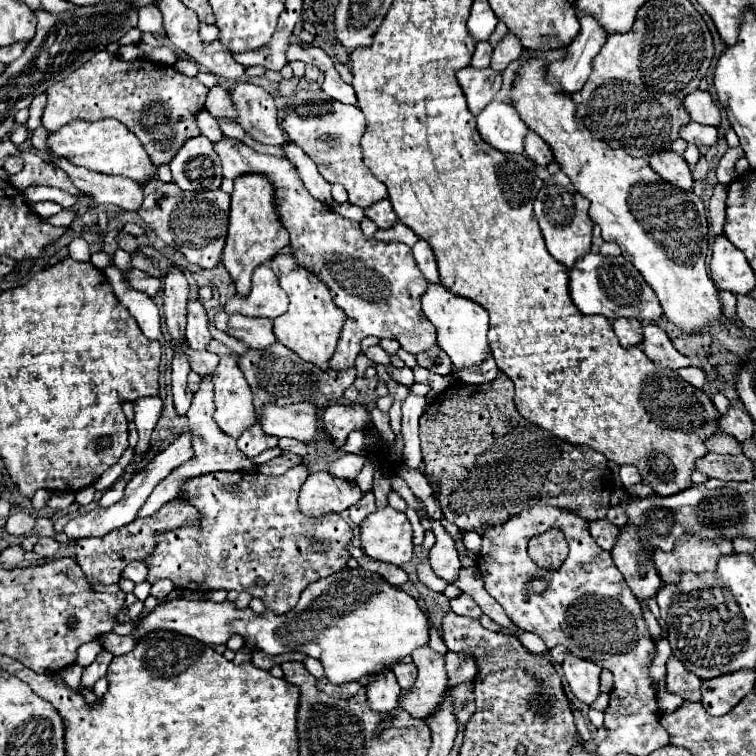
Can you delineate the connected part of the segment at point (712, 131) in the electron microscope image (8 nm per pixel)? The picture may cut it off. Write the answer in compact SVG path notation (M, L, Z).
M691 121L679 129L679 137L685 139L687 143L713 147L717 143L717 129L711 125L701 125L697 121Z

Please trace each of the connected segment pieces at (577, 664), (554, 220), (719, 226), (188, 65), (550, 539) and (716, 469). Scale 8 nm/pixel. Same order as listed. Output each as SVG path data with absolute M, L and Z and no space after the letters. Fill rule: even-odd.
M567 653L561 667L563 667L563 675L571 687L571 693L579 701L591 705L599 695L601 667L591 661L585 661L581 657L575 657L573 653Z
M559 171L545 179L537 199L535 199L535 215L543 233L543 239L547 243L549 253L563 263L567 269L575 265L575 261L591 251L591 233L593 233L593 223L587 215L589 211L589 201L577 193L577 189L571 185L569 177Z
M717 185L713 191L713 197L709 201L709 213L711 213L711 221L713 221L713 229L717 235L723 233L723 225L725 225L725 209L727 209L727 187L725 185Z
M179 59L175 63L175 69L179 69L179 73L185 73L189 77L195 77L201 71L201 67L195 61L191 61L191 59Z
M547 531L545 535L533 537L529 541L529 557L543 569L555 571L567 559L569 547L561 531ZM561 553L561 555L559 555ZM557 557L557 559L553 559Z
M707 453L699 461L695 461L695 469L709 479L721 481L751 481L753 479L753 463L745 455L717 455Z

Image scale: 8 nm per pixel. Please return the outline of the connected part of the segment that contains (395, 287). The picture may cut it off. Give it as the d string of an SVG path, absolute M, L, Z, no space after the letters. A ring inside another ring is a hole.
M223 137L215 143L215 151L221 157L223 177L237 179L241 175L259 173L271 181L279 221L291 237L289 253L293 253L295 261L303 269L315 273L329 287L333 303L345 311L347 321L341 329L337 351L329 361L329 367L351 367L359 355L361 341L367 335L397 339L401 347L413 355L427 351L437 343L435 327L423 317L421 311L421 297L427 291L427 281L423 281L423 275L415 269L415 259L411 257L409 245L365 237L359 223L341 217L325 203L313 199L285 157L261 155L231 137Z

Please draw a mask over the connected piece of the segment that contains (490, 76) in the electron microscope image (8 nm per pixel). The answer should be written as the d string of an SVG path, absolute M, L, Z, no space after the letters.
M465 67L457 73L457 81L463 87L471 113L479 115L495 99L495 93L501 89L503 77L499 71L491 67L487 69Z

